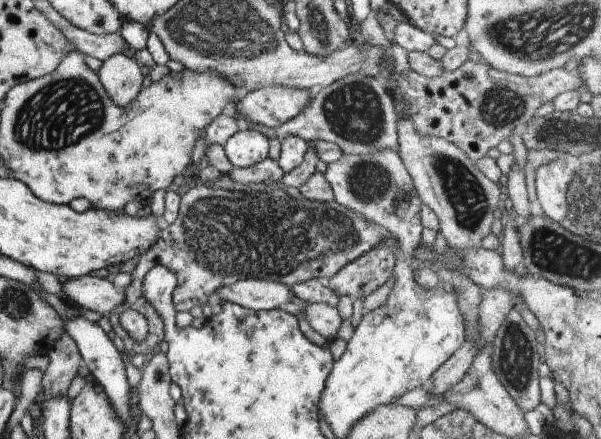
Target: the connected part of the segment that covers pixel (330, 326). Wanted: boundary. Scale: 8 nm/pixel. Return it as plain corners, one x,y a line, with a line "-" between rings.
309,303
300,309
303,318
307,320
307,324
309,324
317,334
323,336
323,338
328,341
333,340
337,336
342,320
334,306

